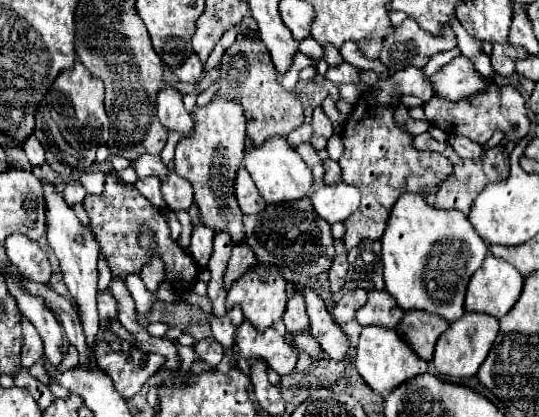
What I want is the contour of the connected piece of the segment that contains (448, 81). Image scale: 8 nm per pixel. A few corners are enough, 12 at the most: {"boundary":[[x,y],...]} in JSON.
{"boundary":[[465,56],[429,80],[435,96],[453,102],[491,84]]}

